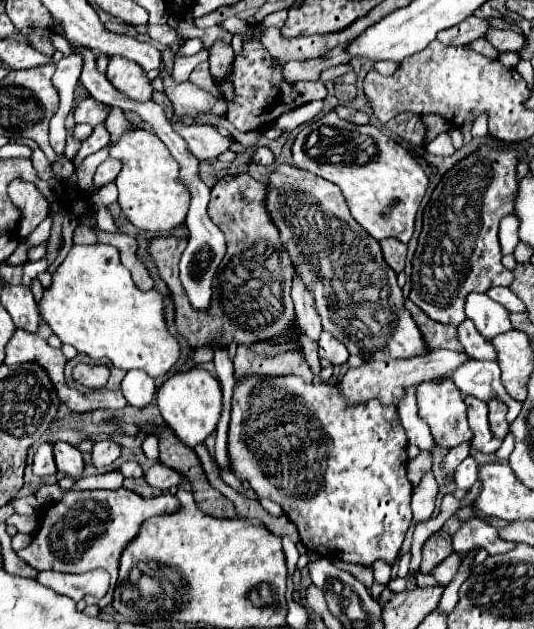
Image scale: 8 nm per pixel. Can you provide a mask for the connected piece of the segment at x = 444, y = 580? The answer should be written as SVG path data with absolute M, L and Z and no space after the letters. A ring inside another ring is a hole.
M452 553L440 565L438 565L431 574L417 575L417 584L421 587L428 586L425 581L428 581L428 578L432 577L437 583L445 588L457 574L460 563L461 557ZM423 578L425 578L425 581L422 583L422 580L424 580Z

